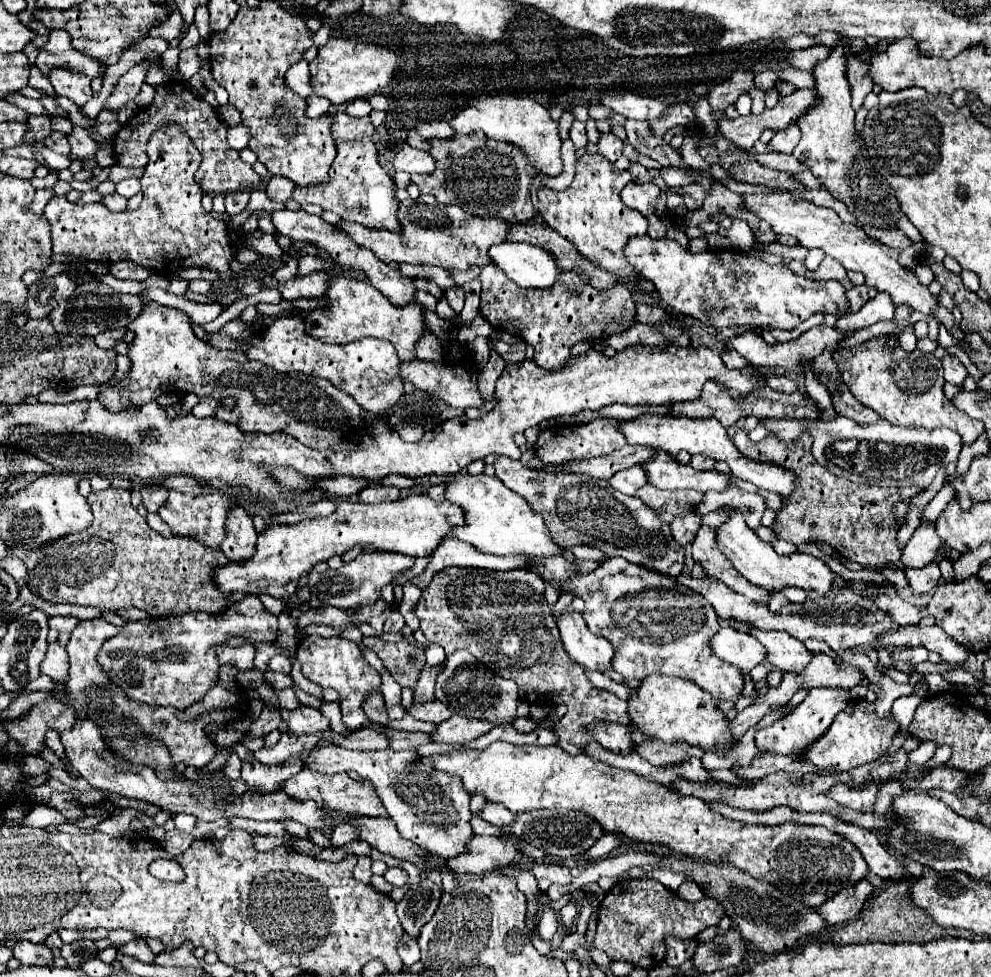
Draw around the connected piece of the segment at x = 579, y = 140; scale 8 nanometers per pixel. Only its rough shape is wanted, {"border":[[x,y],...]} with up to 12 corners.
{"border":[[584,121],[572,123],[570,139],[576,149],[586,147]]}

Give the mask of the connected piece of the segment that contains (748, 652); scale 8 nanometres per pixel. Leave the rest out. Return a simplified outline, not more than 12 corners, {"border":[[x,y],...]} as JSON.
{"border":[[730,627],[710,639],[716,657],[748,675],[766,659],[752,635]]}

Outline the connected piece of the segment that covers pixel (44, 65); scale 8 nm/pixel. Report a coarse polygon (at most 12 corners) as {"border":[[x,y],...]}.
{"border":[[50,31],[38,49],[36,67],[42,75],[54,67],[84,73],[102,71],[96,59],[72,49],[70,35]]}

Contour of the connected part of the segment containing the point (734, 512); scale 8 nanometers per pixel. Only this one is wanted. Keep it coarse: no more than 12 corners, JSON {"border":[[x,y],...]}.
{"border":[[724,505],[718,549],[764,589],[830,591],[834,571],[806,553],[778,555]]}

